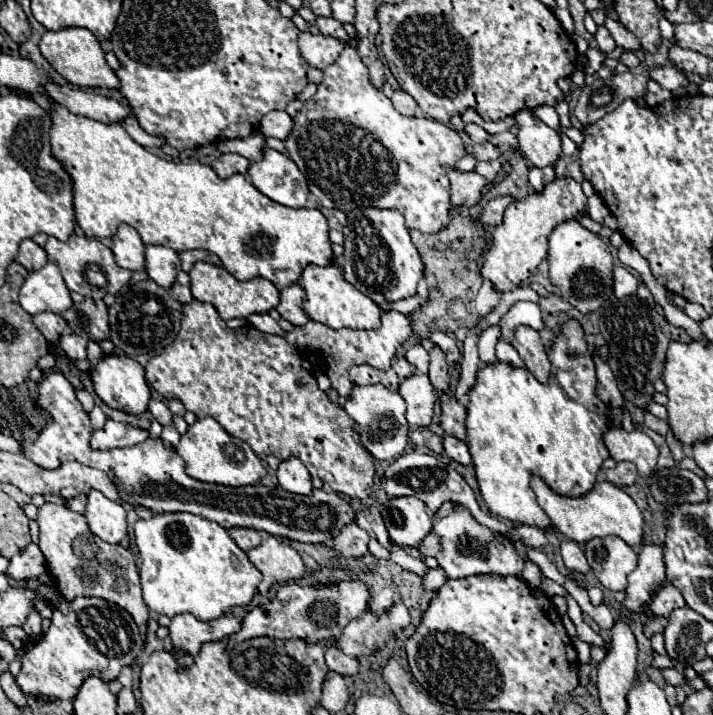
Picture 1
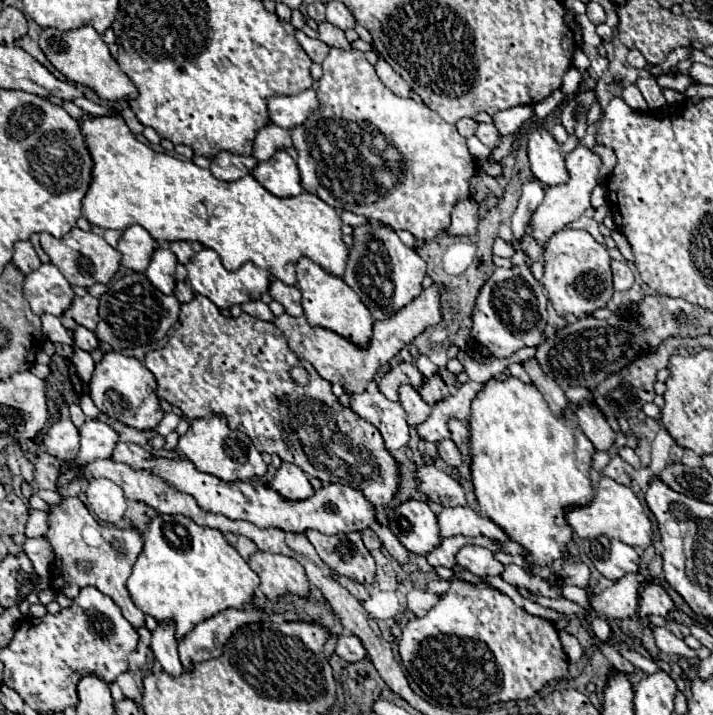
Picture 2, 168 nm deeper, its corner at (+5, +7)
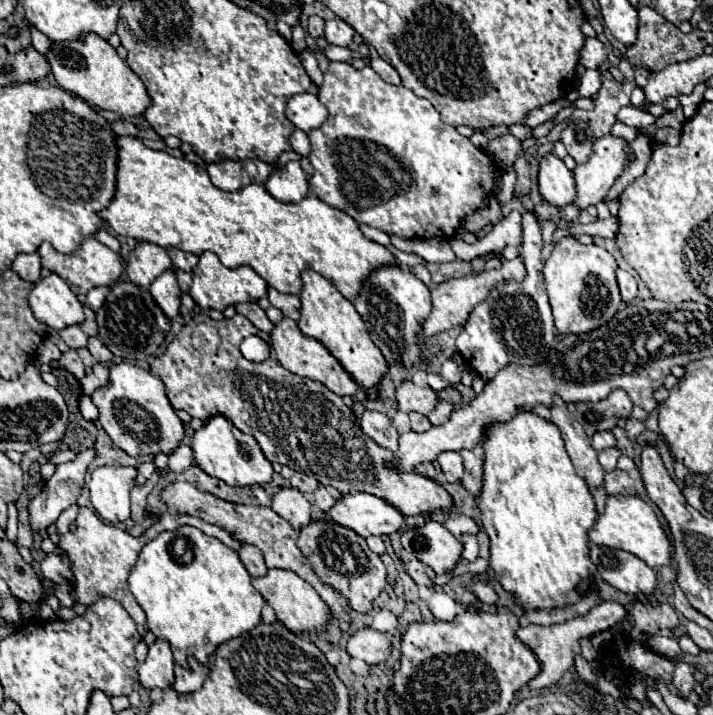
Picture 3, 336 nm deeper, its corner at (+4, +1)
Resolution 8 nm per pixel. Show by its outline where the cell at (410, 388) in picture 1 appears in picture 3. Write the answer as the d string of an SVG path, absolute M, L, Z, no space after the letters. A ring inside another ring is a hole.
M409 412L409 418L411 418L411 430L413 432L425 432L431 428L431 422L419 412Z

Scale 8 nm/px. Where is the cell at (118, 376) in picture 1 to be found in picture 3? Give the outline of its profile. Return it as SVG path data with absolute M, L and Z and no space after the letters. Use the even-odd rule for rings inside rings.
M117 364L113 366L109 382L97 388L91 396L93 404L99 410L99 422L109 438L125 450L129 456L155 456L155 454L171 454L183 440L185 428L167 400L163 382L145 368L135 364Z

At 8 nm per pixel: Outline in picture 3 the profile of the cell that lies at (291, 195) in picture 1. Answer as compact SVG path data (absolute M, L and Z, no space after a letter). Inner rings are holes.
M287 162L271 174L265 188L279 202L299 202L309 194L309 180L299 162Z

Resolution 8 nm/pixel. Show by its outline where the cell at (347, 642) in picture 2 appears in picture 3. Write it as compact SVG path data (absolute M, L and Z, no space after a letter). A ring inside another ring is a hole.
M361 628L357 630L349 642L347 642L347 652L353 658L361 658L367 664L381 664L387 660L391 654L393 646L387 640L387 636L379 630L373 628Z

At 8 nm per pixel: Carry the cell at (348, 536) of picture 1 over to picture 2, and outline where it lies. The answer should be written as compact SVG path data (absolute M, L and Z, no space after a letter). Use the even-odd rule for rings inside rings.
M308 530L306 538L332 570L362 584L372 582L376 566L374 558L362 542L362 532L350 532L344 536L324 536L316 530Z

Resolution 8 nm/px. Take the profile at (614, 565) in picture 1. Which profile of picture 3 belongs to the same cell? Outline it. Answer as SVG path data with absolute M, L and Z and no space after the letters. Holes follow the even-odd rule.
M591 544L591 560L603 580L621 592L649 596L657 586L657 572L625 550Z

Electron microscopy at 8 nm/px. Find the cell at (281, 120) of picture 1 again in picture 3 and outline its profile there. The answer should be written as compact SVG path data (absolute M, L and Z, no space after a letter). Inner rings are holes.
M303 92L295 94L287 102L287 118L301 130L311 132L313 128L319 128L327 118L327 108L319 102L315 94Z

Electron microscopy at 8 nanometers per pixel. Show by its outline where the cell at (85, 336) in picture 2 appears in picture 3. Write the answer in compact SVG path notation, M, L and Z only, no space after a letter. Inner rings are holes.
M91 338L87 348L89 348L89 352L93 354L93 358L95 358L97 362L101 362L101 364L105 364L105 362L111 362L111 360L113 360L113 354L109 352L109 348L107 348L99 338Z

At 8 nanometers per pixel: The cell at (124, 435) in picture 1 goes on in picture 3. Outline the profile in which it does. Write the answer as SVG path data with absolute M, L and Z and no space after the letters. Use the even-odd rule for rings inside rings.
M87 448L77 454L77 458L69 464L57 466L57 472L47 480L41 494L37 494L33 500L29 500L29 528L31 532L39 532L49 528L57 516L77 502L85 470L95 456L93 448Z

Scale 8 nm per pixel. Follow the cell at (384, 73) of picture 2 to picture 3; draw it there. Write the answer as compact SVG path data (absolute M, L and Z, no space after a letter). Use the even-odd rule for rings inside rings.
M375 52L371 54L371 68L373 68L385 82L389 82L389 84L401 84L401 78L399 78L397 70L395 70L391 64L387 64L383 58L379 58Z

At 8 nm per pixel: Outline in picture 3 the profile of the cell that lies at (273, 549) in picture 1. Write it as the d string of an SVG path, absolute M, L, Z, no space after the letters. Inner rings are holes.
M271 568L267 576L255 578L253 586L261 592L265 602L277 612L277 618L295 634L321 634L329 630L329 620L333 618L329 606L321 600L321 596L315 592L311 584L307 584L301 576L297 576L293 570L279 570Z

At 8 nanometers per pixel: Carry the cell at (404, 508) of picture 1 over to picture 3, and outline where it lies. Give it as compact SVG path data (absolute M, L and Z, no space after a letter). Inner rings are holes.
M429 520L419 528L401 534L403 548L423 564L431 566L435 574L451 572L461 562L463 544L439 522Z

